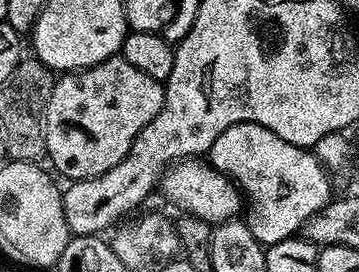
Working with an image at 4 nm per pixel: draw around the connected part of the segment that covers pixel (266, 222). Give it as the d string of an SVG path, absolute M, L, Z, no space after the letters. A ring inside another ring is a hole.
M242 121L225 127L225 131L221 131L217 139L213 139L213 147L205 157L217 172L223 173L239 186L245 198L245 220L249 231L253 231L255 238L264 247L281 243L286 237L296 236L306 221L325 208L333 197L333 182L310 148L285 143L281 135L273 135L269 127L261 127L257 123Z

